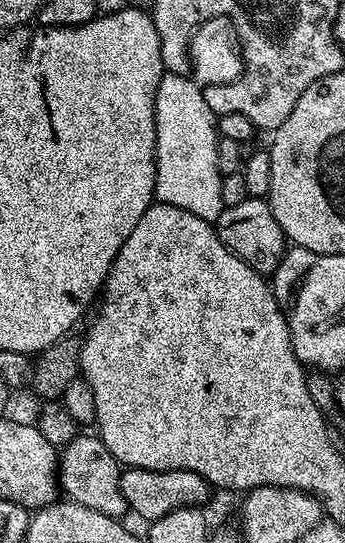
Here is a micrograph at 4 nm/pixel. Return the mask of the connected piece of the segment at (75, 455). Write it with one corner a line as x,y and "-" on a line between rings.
78,433
70,443
59,451
59,487
74,503
87,505
95,513
103,513
112,519
124,520
129,506
123,497
121,472
123,468
117,458
103,445
101,436
96,433

